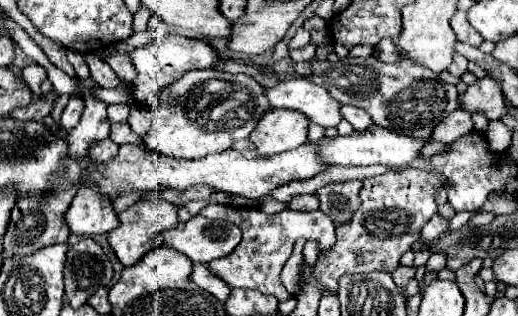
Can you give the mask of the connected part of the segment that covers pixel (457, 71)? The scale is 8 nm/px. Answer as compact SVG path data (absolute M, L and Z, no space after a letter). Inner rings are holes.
M454 54L454 60L452 60L452 64L446 68L446 72L452 74L452 76L456 76L456 78L462 78L462 74L468 70L466 66L468 66L468 60L466 60L464 56L460 56L460 54Z

